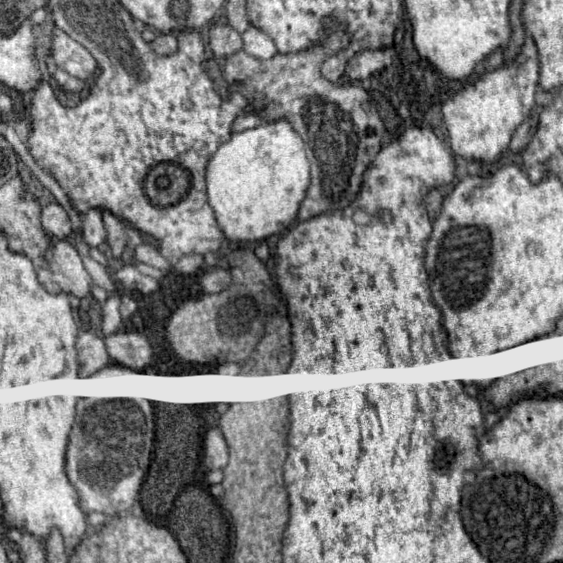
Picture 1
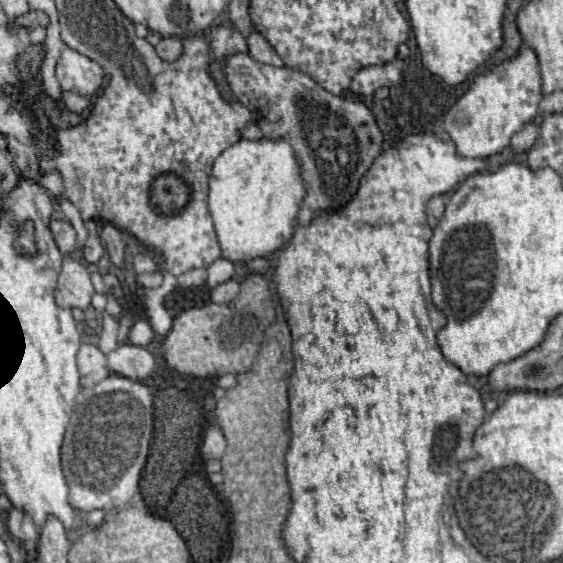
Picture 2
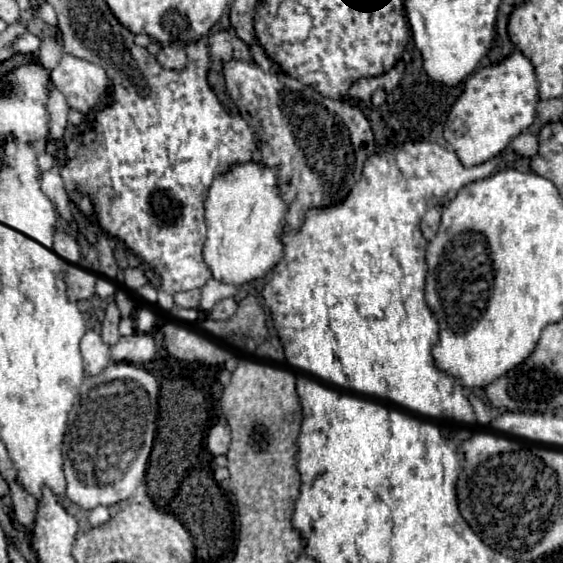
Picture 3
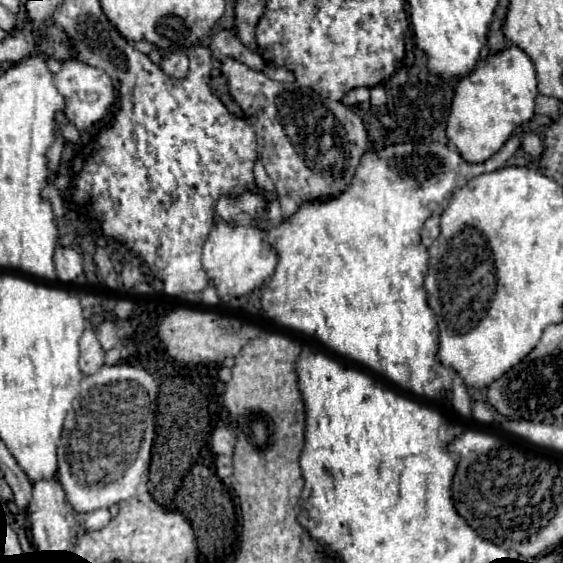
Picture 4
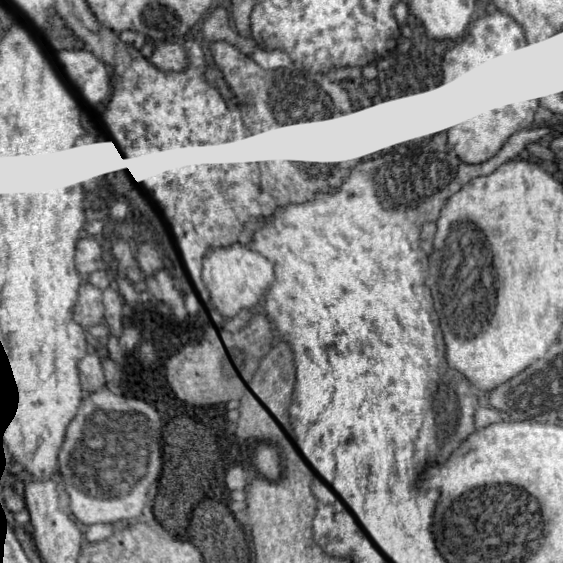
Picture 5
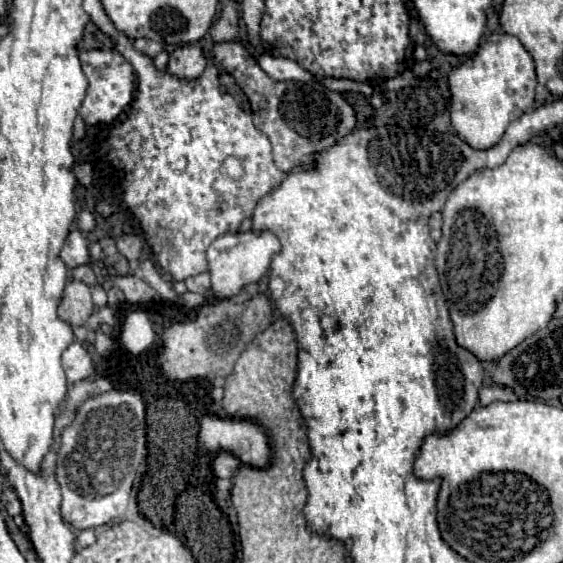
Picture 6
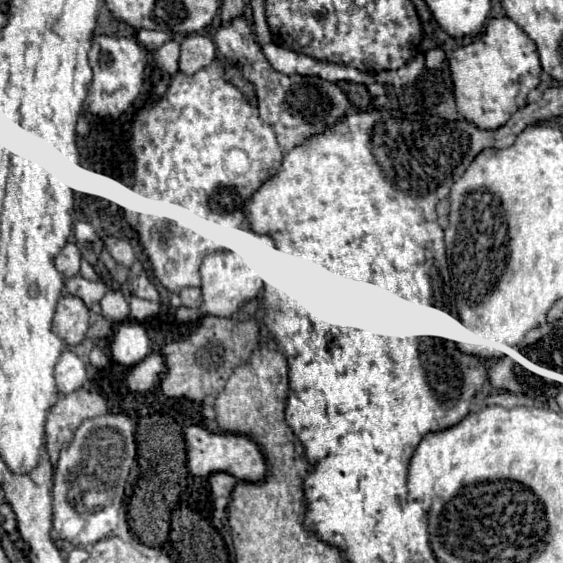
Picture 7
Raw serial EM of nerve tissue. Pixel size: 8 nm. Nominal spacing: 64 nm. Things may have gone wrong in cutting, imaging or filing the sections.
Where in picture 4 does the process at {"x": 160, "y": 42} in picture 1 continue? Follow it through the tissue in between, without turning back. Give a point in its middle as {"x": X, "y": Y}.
{"x": 177, "y": 65}

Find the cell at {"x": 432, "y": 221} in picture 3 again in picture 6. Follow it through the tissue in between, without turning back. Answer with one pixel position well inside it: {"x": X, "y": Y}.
{"x": 436, "y": 221}

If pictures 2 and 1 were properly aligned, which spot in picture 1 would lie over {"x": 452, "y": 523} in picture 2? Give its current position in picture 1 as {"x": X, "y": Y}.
{"x": 453, "y": 529}

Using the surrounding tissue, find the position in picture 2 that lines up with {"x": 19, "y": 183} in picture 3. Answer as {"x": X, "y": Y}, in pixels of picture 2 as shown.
{"x": 22, "y": 177}

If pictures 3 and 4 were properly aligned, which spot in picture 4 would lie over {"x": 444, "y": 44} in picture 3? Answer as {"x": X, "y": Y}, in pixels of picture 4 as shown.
{"x": 445, "y": 44}

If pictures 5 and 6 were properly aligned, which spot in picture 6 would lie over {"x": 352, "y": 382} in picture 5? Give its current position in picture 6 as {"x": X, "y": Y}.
{"x": 355, "y": 371}

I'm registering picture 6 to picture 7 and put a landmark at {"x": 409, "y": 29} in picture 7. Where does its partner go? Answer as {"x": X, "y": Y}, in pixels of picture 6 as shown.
{"x": 405, "y": 39}

